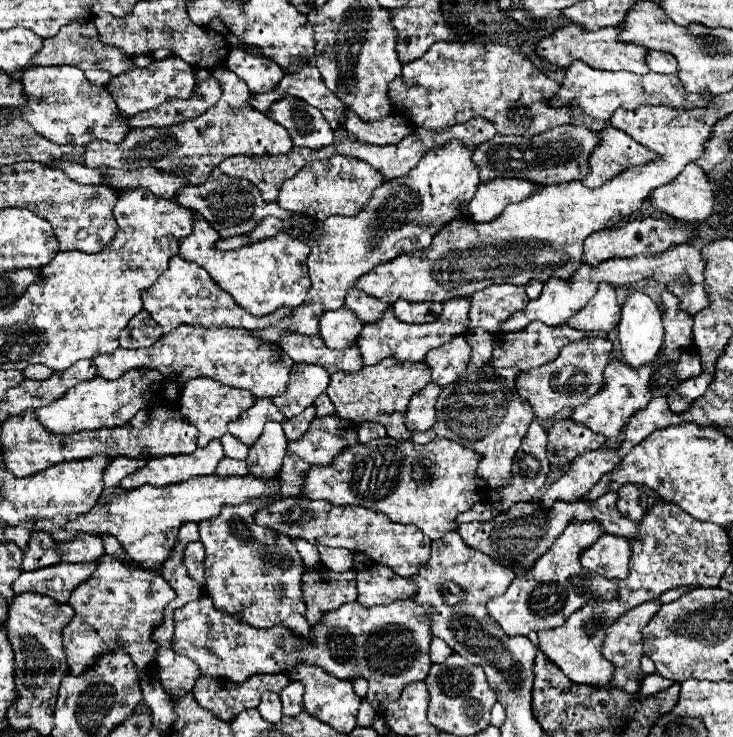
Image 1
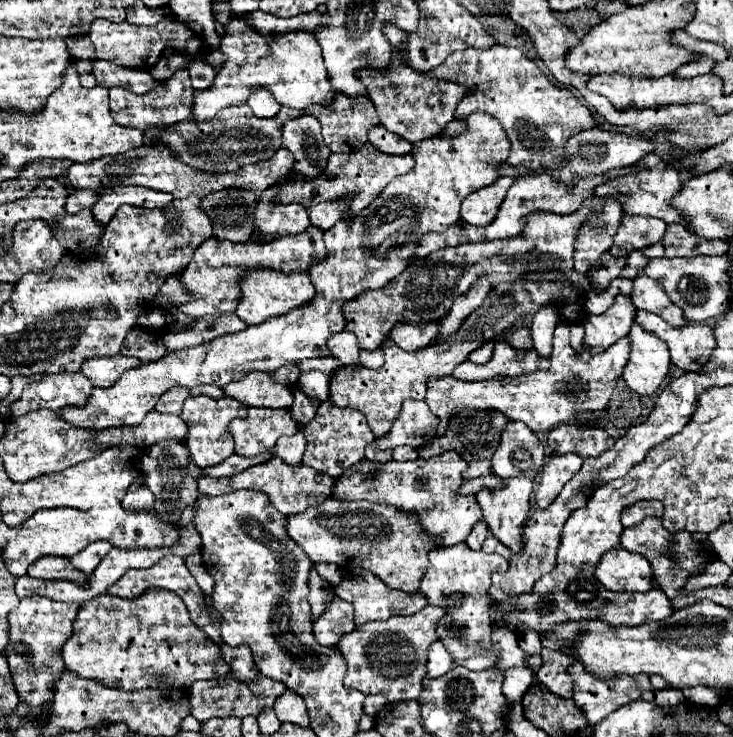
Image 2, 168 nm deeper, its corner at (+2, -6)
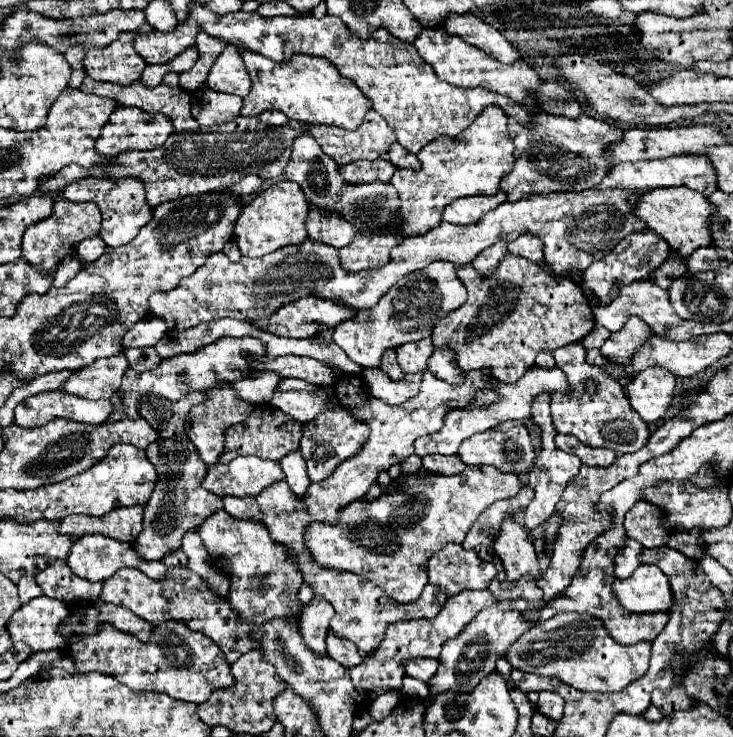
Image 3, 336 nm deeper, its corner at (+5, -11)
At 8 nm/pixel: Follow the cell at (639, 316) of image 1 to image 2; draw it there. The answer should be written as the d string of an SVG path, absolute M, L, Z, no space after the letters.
M637 322L629 332L631 354L623 368L623 380L637 394L653 394L669 372L669 350L661 338L647 334Z

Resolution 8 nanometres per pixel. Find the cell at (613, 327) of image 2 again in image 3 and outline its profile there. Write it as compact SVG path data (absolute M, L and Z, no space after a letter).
M630 317L624 329L610 335L610 339L600 347L602 355L606 355L610 361L618 365L628 365L632 361L632 355L644 347L644 343L652 337L652 329L638 317Z

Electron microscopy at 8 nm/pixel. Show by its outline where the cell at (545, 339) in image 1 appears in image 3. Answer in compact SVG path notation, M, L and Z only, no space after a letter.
M440 347L440 349L434 349L432 357L428 359L428 369L440 377L442 381L446 383L462 383L464 381L464 373L460 373L460 369L456 367L456 363L450 359L450 351L448 347Z

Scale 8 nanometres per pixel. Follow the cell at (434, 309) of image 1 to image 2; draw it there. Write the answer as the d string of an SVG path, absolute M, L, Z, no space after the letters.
M401 322L395 330L391 330L391 340L407 352L415 352L431 342L435 330L433 322L421 322L419 326L407 326L407 322Z

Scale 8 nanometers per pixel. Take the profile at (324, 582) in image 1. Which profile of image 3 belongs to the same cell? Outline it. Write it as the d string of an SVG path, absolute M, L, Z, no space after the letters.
M328 633L326 645L328 645L328 655L332 659L336 659L342 667L348 669L348 667L354 667L354 665L362 663L362 657L358 655L358 649L352 641L340 639L340 637L334 637L332 633Z

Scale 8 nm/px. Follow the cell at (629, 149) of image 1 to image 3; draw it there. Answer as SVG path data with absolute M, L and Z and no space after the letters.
M668 187L668 189L654 189L640 197L636 205L636 217L648 223L648 227L660 235L670 249L678 251L682 257L692 255L698 247L712 247L712 231L710 231L710 215L712 215L712 203L700 195L698 191L692 191L688 187Z

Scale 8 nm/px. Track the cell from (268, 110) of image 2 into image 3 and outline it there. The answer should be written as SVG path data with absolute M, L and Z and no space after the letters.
M264 111L260 115L260 119L264 123L268 123L268 125L284 125L288 121L288 117L284 113L280 113L280 111Z

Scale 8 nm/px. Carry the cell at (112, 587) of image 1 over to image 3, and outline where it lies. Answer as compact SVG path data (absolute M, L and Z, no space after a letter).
M166 621L156 625L148 643L142 643L128 633L116 631L106 623L100 625L96 635L88 635L80 643L72 645L70 657L80 673L100 671L116 677L120 683L126 683L132 691L164 691L174 699L192 703L204 703L210 699L212 691L226 689L236 683L218 645L206 635L190 631L182 621Z

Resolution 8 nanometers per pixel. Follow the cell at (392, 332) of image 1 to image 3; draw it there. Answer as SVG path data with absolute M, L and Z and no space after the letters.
M496 243L496 245L484 249L484 251L472 261L472 265L474 265L474 269L476 269L478 273L482 273L484 277L488 277L488 275L496 269L496 265L504 259L506 253L508 253L508 251L506 251L506 245L504 245L504 243Z

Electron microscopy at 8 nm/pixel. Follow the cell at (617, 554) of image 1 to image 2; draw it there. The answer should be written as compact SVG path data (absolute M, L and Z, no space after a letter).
M625 548L609 550L595 566L595 578L607 590L647 592L653 588L653 570L647 558Z

